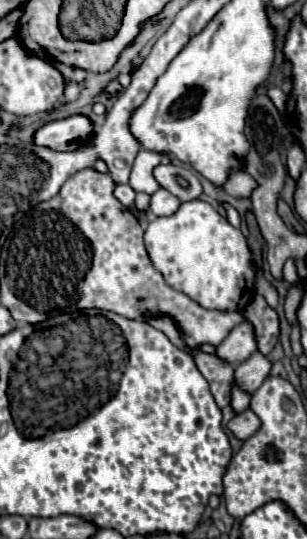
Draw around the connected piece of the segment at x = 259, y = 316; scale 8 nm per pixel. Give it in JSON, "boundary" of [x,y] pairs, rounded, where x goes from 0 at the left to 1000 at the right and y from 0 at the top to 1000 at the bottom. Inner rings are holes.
{"boundary":[[[831,549],[831,557],[798,568],[792,586],[811,597],[824,597],[844,653],[876,657],[889,649],[889,642],[909,635],[909,586],[902,586],[902,579],[850,549]]]}

